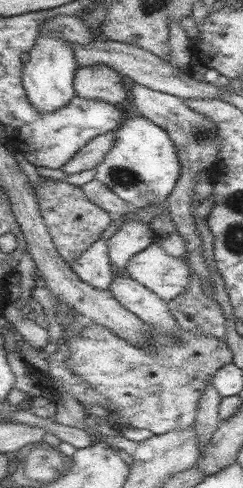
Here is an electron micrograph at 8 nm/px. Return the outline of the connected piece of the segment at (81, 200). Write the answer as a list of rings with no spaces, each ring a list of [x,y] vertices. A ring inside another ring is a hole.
[[[47,178],[35,184],[34,192],[40,205],[41,217],[48,227],[55,248],[68,264],[77,260],[83,251],[101,237],[113,219],[105,210],[86,198],[82,187]]]

